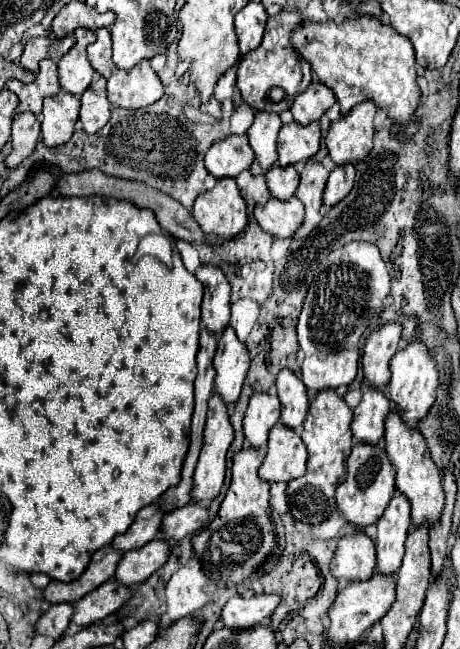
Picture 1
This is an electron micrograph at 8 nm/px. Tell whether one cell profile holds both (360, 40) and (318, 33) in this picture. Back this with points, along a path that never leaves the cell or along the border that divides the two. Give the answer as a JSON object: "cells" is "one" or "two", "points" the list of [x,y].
{"cells":"one","points":[[340,34]]}

